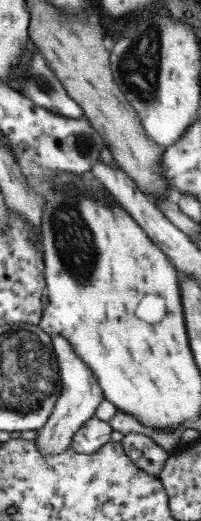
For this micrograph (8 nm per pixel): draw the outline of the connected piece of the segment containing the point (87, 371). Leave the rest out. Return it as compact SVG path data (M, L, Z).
M61 335L52 337L52 339L59 357L62 395L58 398L57 407L49 422L41 430L36 431L35 442L42 453L56 455L57 453L65 453L67 449L73 447L74 436L89 419L95 417L98 405L105 399L105 392L94 372L74 351L69 340Z

